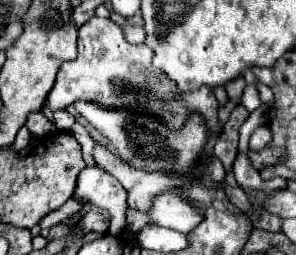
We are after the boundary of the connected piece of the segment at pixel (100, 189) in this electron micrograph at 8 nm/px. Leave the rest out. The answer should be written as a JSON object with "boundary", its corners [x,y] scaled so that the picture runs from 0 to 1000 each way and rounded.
{"boundary":[[[328,647],[287,655],[267,686],[253,773],[301,804],[361,820],[375,835],[365,914],[382,925],[405,922],[409,867],[422,867],[429,757],[382,686],[368,686],[355,663]]]}

